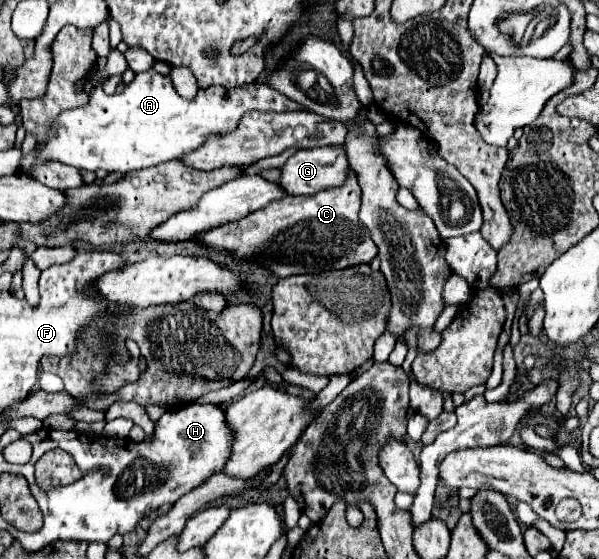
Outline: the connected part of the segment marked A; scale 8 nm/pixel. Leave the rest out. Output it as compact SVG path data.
M155 70L137 74L121 94L113 96L103 92L106 79L100 81L85 106L59 114L49 132L49 140L39 142L37 148L25 160L21 160L19 168L23 168L23 172L29 172L31 164L39 156L39 160L59 160L91 172L103 168L105 172L127 174L157 166L157 162L163 164L183 158L187 152L205 144L211 136L225 136L227 132L233 132L235 124L239 124L239 118L243 118L247 112L287 112L303 108L285 94L257 82L237 88L199 88L197 96L187 100L175 92L169 76L163 76Z

